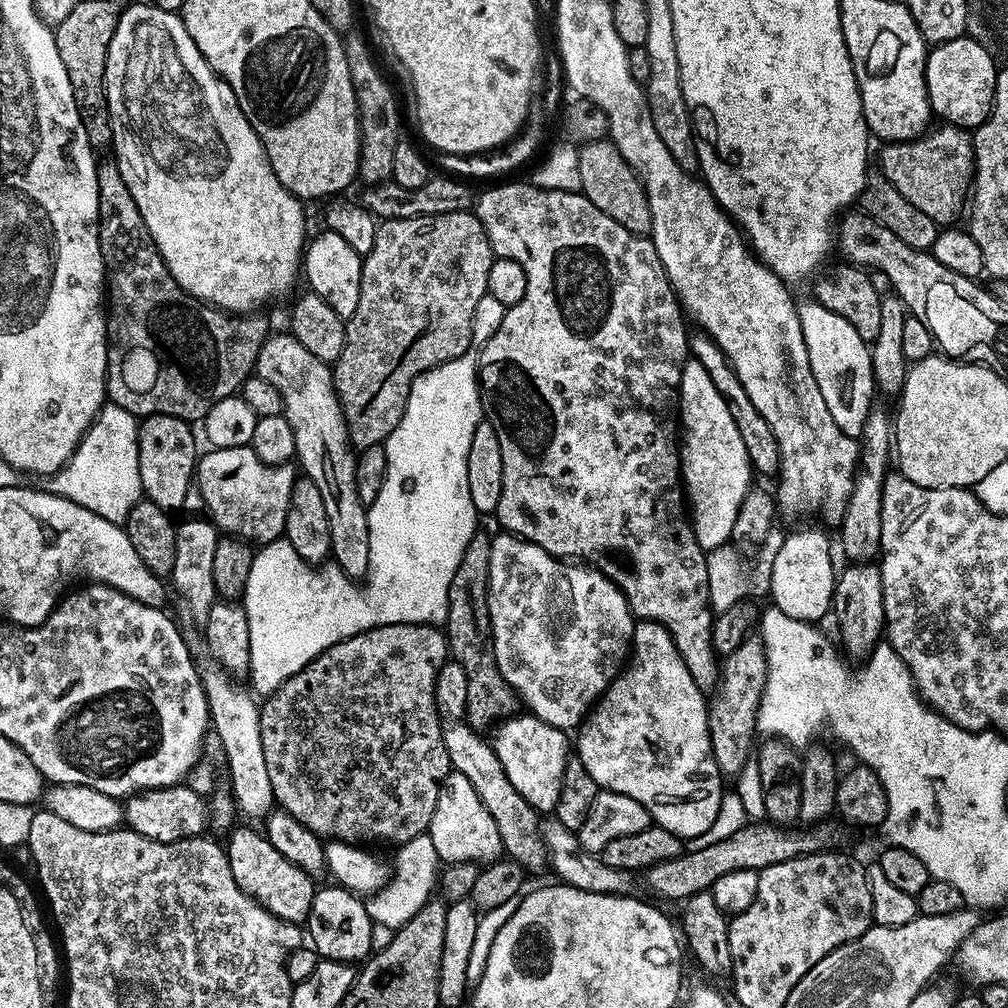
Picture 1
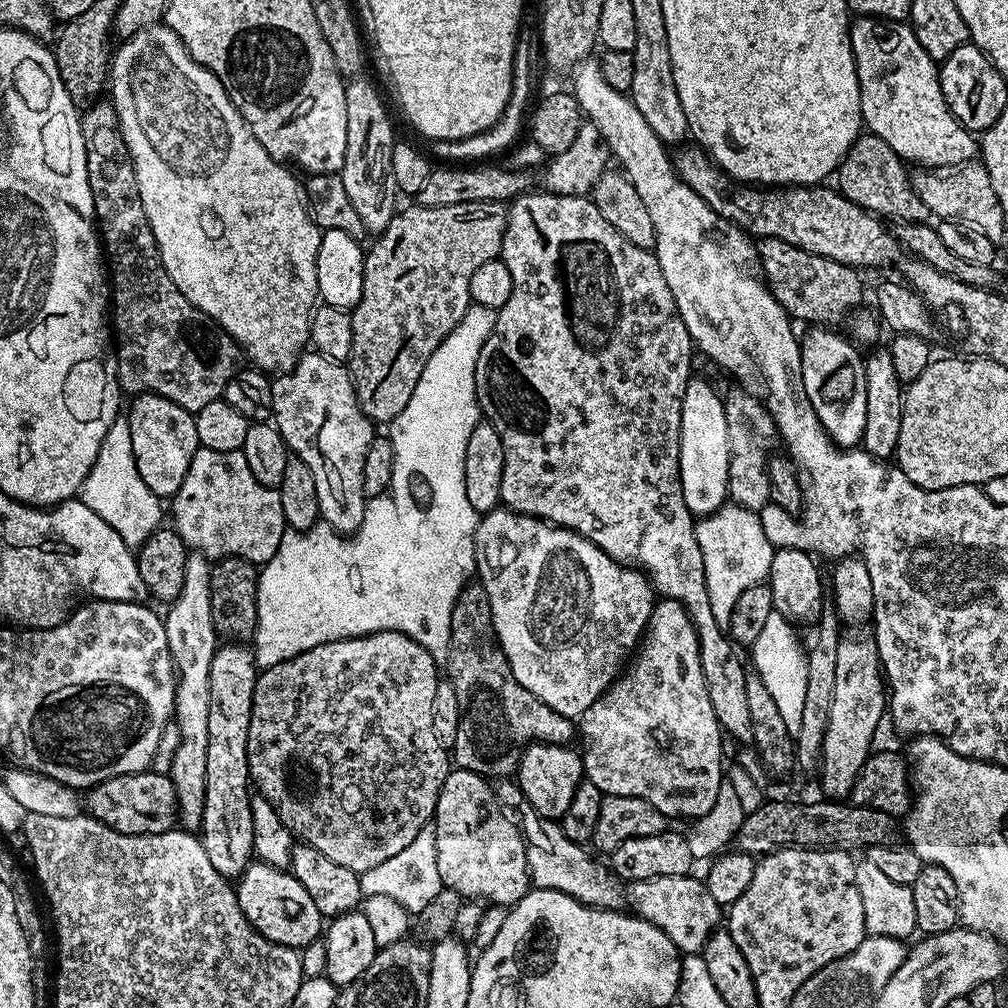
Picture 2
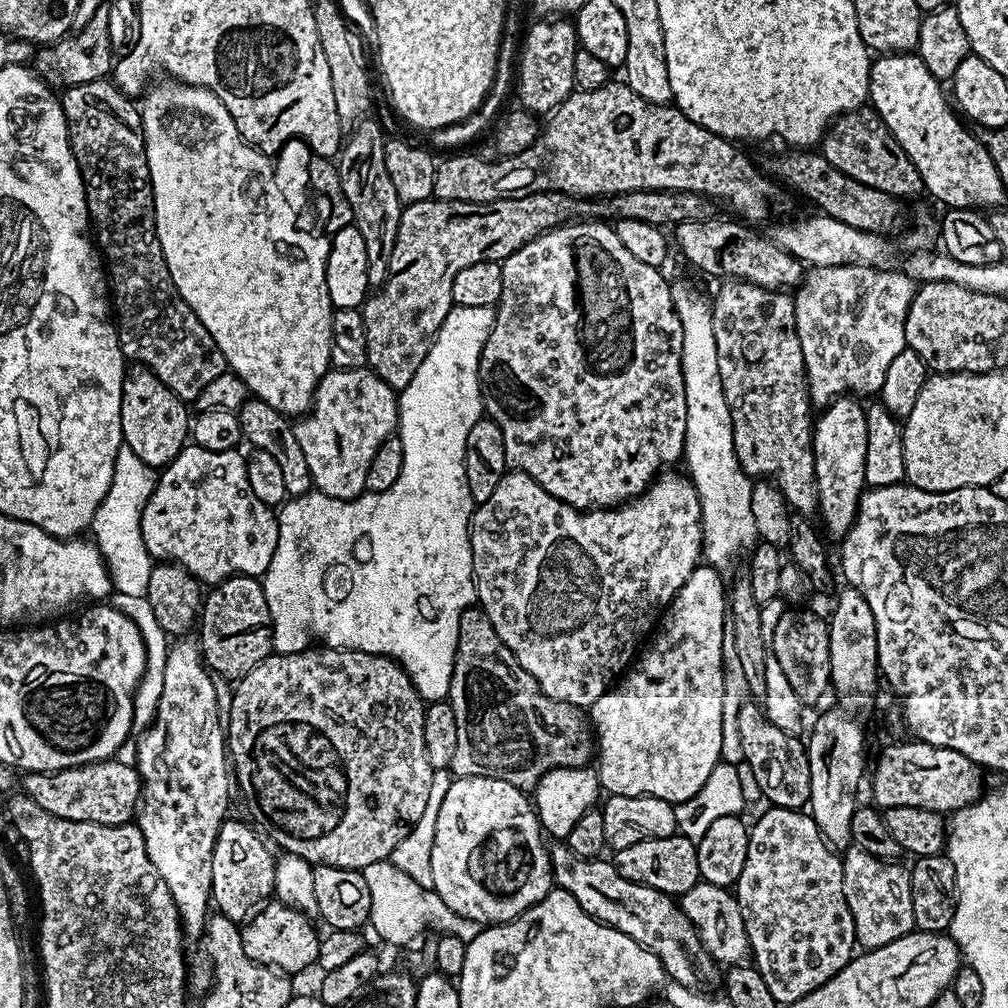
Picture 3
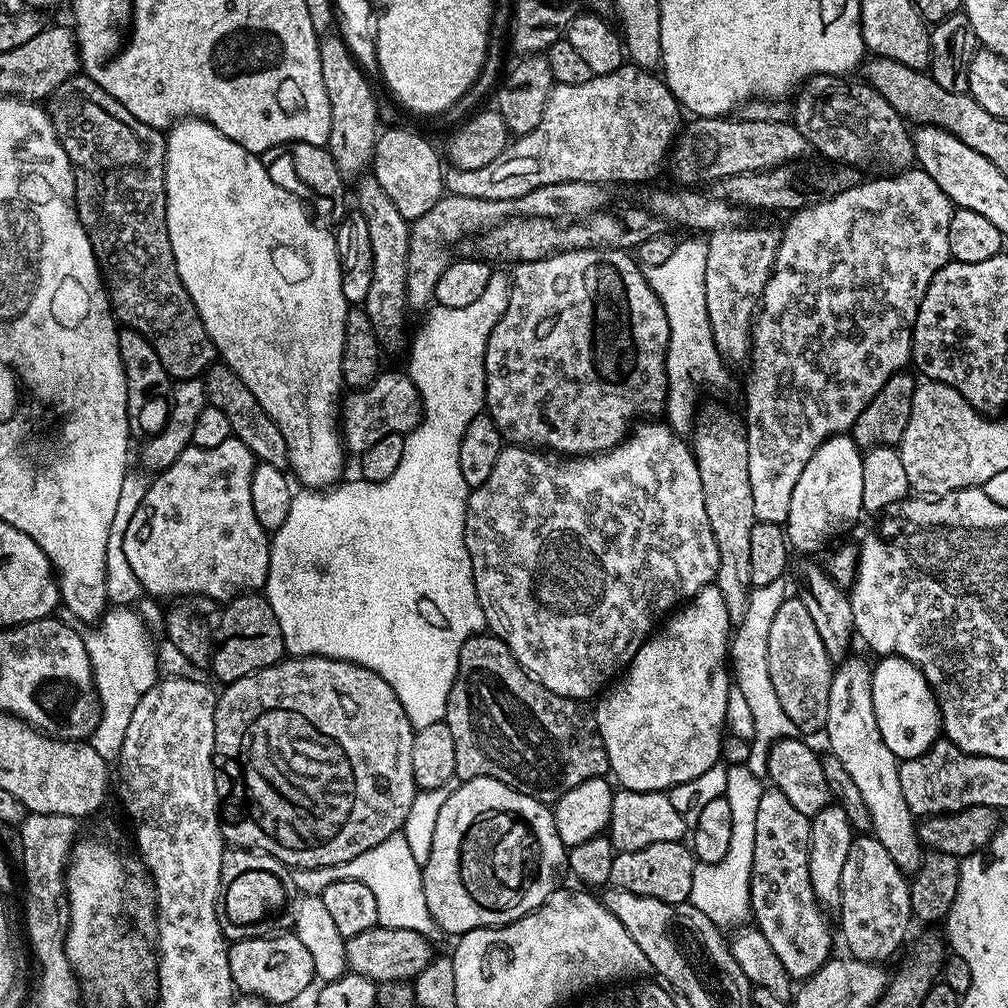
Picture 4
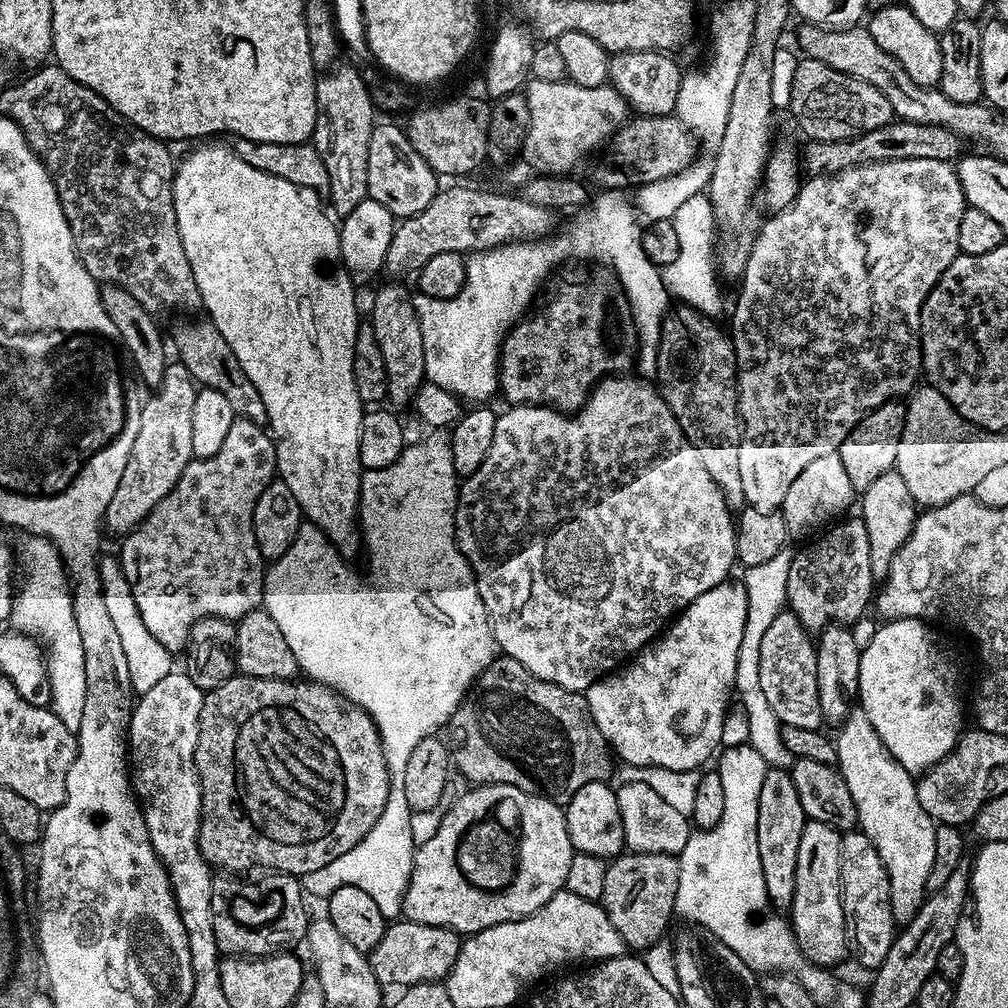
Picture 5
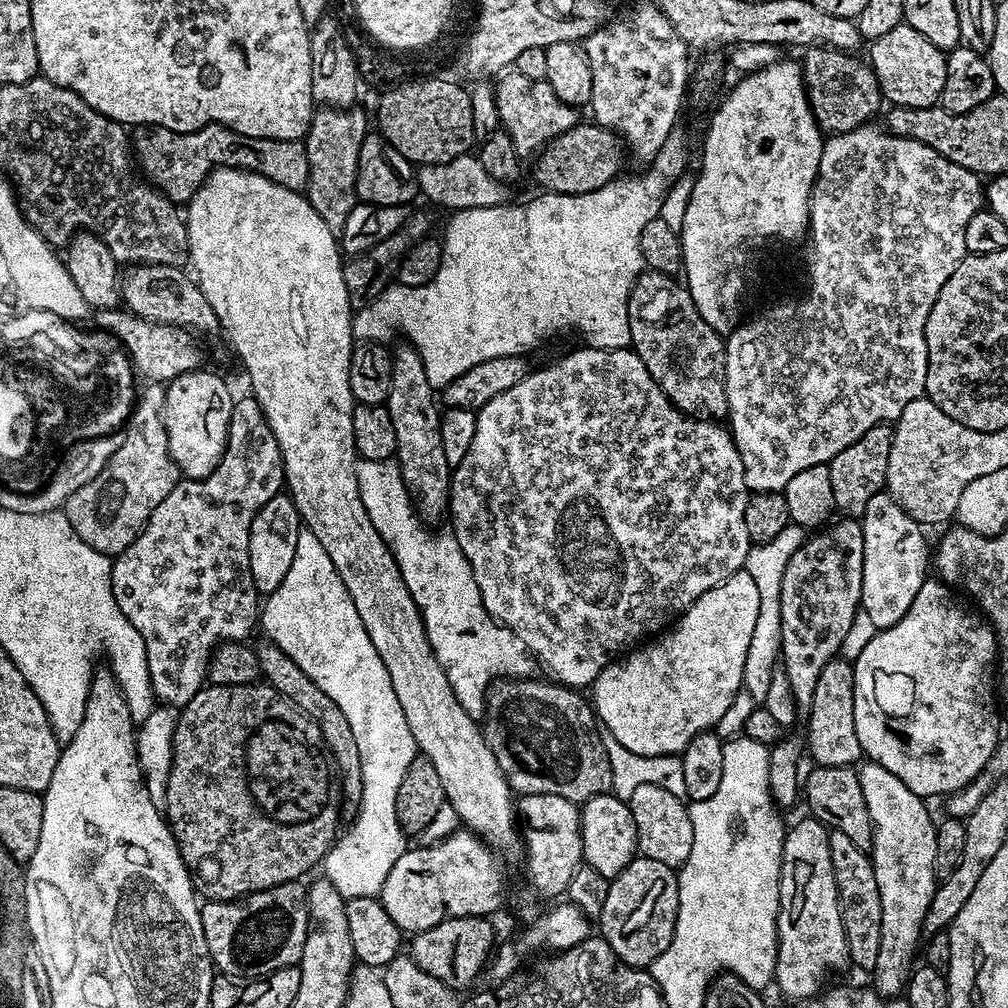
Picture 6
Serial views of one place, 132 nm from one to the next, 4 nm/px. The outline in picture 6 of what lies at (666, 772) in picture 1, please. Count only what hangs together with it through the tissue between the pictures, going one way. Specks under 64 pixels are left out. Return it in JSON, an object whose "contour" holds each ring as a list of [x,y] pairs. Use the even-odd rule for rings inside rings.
{"contour":[[[741,570],[734,573],[730,578],[726,578],[726,582],[706,590],[706,594],[702,594],[702,598],[694,601],[667,630],[631,649],[623,658],[617,658],[606,665],[598,674],[598,678],[592,681],[590,685],[590,691],[592,691],[590,703],[595,711],[597,721],[602,725],[603,731],[607,735],[618,738],[618,742],[622,742],[622,746],[626,746],[626,750],[630,750],[639,756],[674,756],[683,753],[684,747],[698,734],[715,729],[718,720],[726,714],[726,710],[734,702],[735,696],[742,690],[746,650],[750,650],[750,637],[754,634],[754,626],[758,623],[759,605],[758,586],[755,584],[754,578],[750,578],[748,572]]]}

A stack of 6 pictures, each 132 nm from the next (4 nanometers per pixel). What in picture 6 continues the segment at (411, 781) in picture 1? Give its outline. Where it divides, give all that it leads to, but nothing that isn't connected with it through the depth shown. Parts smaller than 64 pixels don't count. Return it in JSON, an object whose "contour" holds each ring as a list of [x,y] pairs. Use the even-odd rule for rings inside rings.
{"contour":[[[266,682],[243,684],[242,686],[222,686],[209,683],[200,689],[190,702],[179,709],[172,743],[172,765],[170,778],[166,786],[166,798],[162,805],[166,813],[168,827],[171,828],[176,845],[184,859],[184,865],[192,874],[192,886],[201,897],[208,900],[239,900],[251,892],[261,892],[279,884],[291,884],[299,881],[312,867],[319,865],[332,845],[337,843],[336,827],[342,817],[342,793],[340,778],[328,753],[326,742],[322,738],[322,730],[298,706],[286,699],[278,690],[274,690]]]}

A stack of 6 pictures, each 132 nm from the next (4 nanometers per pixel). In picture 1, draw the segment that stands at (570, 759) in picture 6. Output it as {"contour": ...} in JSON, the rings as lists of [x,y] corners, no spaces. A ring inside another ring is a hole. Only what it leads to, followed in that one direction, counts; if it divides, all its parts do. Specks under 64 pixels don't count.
{"contour":[[[477,534],[466,546],[454,578],[450,578],[448,595],[448,619],[446,635],[451,659],[466,670],[469,681],[466,710],[466,723],[477,730],[491,729],[501,718],[507,718],[517,711],[518,697],[516,691],[502,678],[492,645],[492,623],[488,613],[488,575],[490,574],[491,539]]]}

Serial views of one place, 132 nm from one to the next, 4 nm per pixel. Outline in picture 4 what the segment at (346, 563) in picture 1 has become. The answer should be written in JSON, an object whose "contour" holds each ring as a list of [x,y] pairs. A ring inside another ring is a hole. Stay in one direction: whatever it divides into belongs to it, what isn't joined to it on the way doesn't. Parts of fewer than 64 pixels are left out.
{"contour":[[[381,371],[376,380],[370,382],[370,386],[353,391],[351,395],[342,404],[342,439],[349,453],[366,451],[374,446],[374,442],[378,442],[378,438],[386,438],[386,434],[404,436],[415,433],[421,427],[424,403],[407,371]]]}

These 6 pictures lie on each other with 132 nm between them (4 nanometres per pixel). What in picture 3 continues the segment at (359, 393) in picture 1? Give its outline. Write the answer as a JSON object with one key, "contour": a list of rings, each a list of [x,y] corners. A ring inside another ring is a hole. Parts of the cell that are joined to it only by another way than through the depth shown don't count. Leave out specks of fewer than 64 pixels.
{"contour":[[[535,192],[522,198],[495,200],[494,202],[446,202],[431,199],[413,204],[403,205],[398,222],[398,242],[394,242],[394,255],[390,257],[390,270],[383,284],[369,295],[362,305],[366,322],[366,354],[367,367],[372,369],[382,382],[390,387],[402,390],[418,374],[418,366],[422,366],[422,358],[436,341],[442,322],[446,322],[446,314],[454,306],[454,278],[466,266],[474,266],[474,262],[487,260],[504,261],[514,254],[526,242],[535,236],[541,236],[552,228],[567,224],[573,218],[596,218],[600,212],[601,201],[596,198],[573,198],[566,192]]]}

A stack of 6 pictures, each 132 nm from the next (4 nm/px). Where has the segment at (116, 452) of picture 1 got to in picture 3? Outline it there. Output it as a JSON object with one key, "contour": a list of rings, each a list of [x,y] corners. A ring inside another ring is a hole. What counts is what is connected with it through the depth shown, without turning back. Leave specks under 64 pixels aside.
{"contour":[[[121,447],[118,458],[114,462],[114,478],[110,482],[110,490],[106,490],[106,498],[98,506],[92,519],[91,539],[104,563],[108,565],[108,573],[112,579],[112,587],[122,594],[131,597],[147,597],[152,573],[153,558],[146,550],[146,542],[142,542],[142,510],[156,489],[157,469],[146,466],[134,450]]]}

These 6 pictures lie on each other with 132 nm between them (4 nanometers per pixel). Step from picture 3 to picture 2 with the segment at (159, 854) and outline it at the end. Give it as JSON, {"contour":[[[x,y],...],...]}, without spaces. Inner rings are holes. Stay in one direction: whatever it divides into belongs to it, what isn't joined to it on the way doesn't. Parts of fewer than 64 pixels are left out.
{"contour":[[[195,550],[189,551],[186,574],[182,577],[182,590],[178,594],[178,598],[167,605],[168,616],[166,612],[163,617],[166,642],[170,646],[170,658],[176,667],[174,724],[178,729],[179,743],[173,754],[170,775],[176,791],[178,820],[188,830],[199,829],[204,809],[204,795],[206,794],[210,662],[218,647],[218,633],[212,617],[211,573],[212,564],[208,557]]]}

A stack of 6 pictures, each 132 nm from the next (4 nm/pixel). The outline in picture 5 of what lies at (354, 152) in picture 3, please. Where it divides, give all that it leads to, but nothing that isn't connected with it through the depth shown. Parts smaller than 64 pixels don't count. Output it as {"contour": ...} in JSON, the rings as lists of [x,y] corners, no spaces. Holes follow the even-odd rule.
{"contour":[[[388,282],[376,292],[376,297],[372,300],[372,316],[370,322],[374,326],[374,334],[378,337],[378,346],[382,349],[382,358],[386,361],[386,382],[388,383],[387,399],[393,400],[396,404],[411,405],[416,398],[416,392],[420,385],[425,383],[426,377],[426,350],[424,349],[424,326],[418,322],[416,313],[416,302],[413,293],[408,293],[403,288],[403,283]]]}

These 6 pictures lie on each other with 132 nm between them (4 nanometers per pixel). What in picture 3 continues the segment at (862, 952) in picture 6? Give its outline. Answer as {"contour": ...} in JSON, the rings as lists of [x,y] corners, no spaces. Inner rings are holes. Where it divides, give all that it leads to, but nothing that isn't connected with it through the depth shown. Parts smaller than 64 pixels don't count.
{"contour":[[[849,847],[843,853],[846,906],[854,918],[856,942],[867,950],[886,946],[894,938],[902,938],[915,929],[914,898],[910,890],[911,871],[903,863],[879,860],[866,850]]]}

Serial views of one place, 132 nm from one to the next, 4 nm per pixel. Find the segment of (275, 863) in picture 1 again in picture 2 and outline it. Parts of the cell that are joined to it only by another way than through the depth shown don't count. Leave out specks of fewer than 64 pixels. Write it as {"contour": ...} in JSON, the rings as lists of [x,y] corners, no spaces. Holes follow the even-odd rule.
{"contour":[[[253,862],[240,875],[235,889],[242,914],[246,914],[250,926],[254,926],[254,930],[270,942],[302,950],[310,942],[321,939],[325,917],[321,916],[308,891],[302,887],[302,882],[298,882],[298,878],[292,876],[291,871]]]}

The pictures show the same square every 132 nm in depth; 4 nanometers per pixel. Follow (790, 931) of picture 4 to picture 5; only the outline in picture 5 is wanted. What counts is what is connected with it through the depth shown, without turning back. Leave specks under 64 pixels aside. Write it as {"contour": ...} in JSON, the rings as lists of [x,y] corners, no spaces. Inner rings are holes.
{"contour":[[[769,768],[766,778],[762,782],[762,790],[758,790],[758,858],[762,858],[762,878],[766,878],[766,894],[772,907],[777,910],[788,910],[792,907],[794,898],[794,870],[798,866],[798,842],[802,842],[802,830],[806,823],[806,817],[802,810],[802,802],[798,799],[798,786],[794,786],[794,778],[791,771],[786,768]]]}

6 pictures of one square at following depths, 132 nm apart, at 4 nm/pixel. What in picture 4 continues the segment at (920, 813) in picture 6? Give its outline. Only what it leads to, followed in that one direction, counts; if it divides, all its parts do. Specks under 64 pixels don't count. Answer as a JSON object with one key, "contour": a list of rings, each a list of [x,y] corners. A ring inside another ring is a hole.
{"contour":[[[855,654],[839,661],[835,665],[832,681],[830,682],[829,713],[823,731],[828,734],[828,744],[831,755],[846,766],[850,774],[850,779],[858,786],[858,791],[862,793],[863,800],[866,801],[866,810],[870,810],[872,819],[871,835],[875,836],[886,850],[890,850],[890,858],[894,858],[894,866],[906,874],[911,874],[920,869],[920,864],[924,861],[926,852],[920,842],[917,817],[913,816],[910,806],[906,806],[906,798],[902,798],[902,786],[900,785],[901,761],[896,759],[896,755],[882,742],[882,734],[878,730],[878,718],[874,718],[874,698],[872,697],[872,670],[873,665],[867,664],[860,656]]]}

